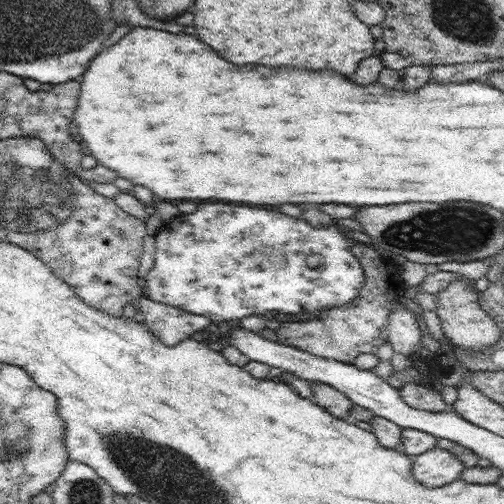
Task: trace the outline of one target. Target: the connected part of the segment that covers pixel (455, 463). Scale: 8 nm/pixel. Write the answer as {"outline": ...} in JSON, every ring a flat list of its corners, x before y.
{"outline":[[435,447,412,456,415,479,428,488,438,488,461,478,465,464,455,454]]}

